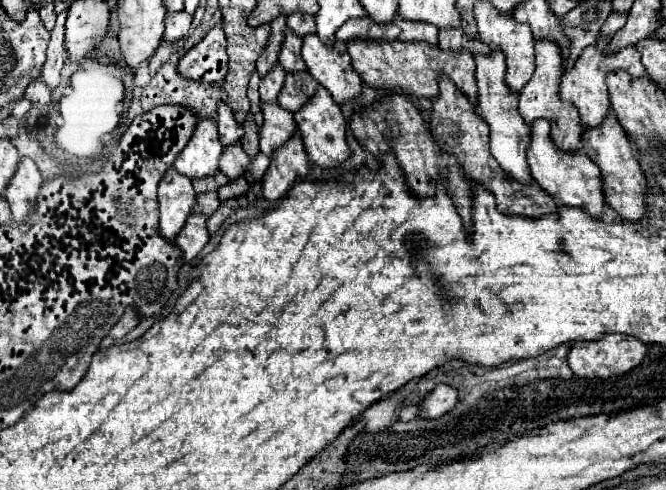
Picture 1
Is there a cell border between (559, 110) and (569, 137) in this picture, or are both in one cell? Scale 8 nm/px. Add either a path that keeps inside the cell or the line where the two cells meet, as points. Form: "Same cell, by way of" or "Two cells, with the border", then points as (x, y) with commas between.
Same cell, by way of (570, 123)

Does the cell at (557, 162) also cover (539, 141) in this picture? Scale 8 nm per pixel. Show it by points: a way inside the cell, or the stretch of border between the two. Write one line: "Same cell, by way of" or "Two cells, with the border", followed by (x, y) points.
Same cell, by way of (548, 154)

